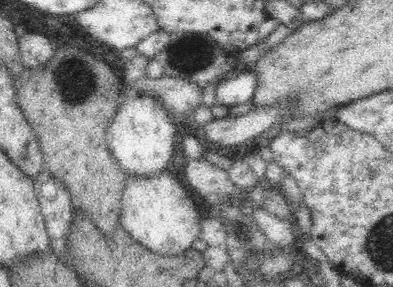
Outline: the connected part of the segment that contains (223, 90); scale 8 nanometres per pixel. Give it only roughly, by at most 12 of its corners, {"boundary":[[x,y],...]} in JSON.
{"boundary":[[238,70],[215,86],[215,104],[247,103],[254,73]]}

